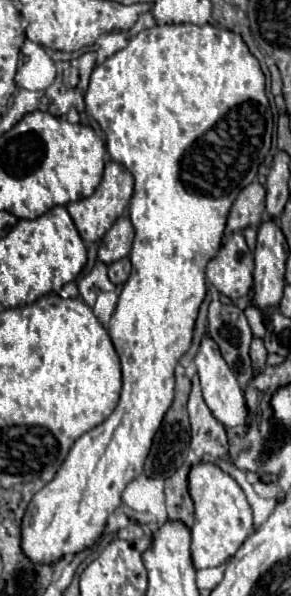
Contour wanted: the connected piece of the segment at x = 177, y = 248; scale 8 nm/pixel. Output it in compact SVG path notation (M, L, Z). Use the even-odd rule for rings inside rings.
M153 24L147 30L133 32L132 28L128 33L129 43L127 46L123 50L119 50L117 54L109 56L103 64L95 66L95 70L91 74L89 88L87 88L84 96L85 112L91 114L99 122L103 132L107 134L107 152L111 154L111 158L115 162L123 164L133 174L133 180L135 180L133 198L131 198L131 204L129 204L129 218L131 218L133 228L135 228L135 242L133 242L133 250L131 250L133 270L131 270L129 280L125 282L125 286L119 294L119 302L117 302L117 308L115 308L115 312L111 316L111 324L109 324L109 336L111 336L111 342L113 342L113 346L117 350L117 356L121 360L123 388L121 388L119 404L113 410L113 414L103 424L99 424L97 428L93 428L93 430L85 432L81 438L77 438L77 442L71 446L65 462L57 470L55 478L51 482L47 482L31 498L31 502L27 506L27 512L23 516L23 522L21 522L21 550L35 564L55 564L67 554L77 554L81 550L91 548L99 540L99 536L103 534L103 530L107 526L107 518L113 514L115 508L121 506L121 494L123 494L125 486L143 472L143 464L145 464L145 458L151 450L153 436L159 430L161 420L163 420L167 408L173 402L173 386L175 386L173 372L175 372L175 366L177 366L179 358L191 346L195 318L197 318L199 306L201 306L201 302L205 298L205 292L207 292L205 266L211 260L211 256L215 256L215 252L219 250L219 244L223 240L227 212L231 210L231 204L235 202L235 196L247 184L251 184L255 180L259 162L263 162L263 158L265 158L265 154L269 152L269 146L271 146L273 116L271 116L271 110L269 110L269 100L265 96L265 76L261 72L261 66L259 66L257 58L249 52L247 44L243 42L243 38L239 34L235 34L231 30L223 30L223 28L211 24L205 24L205 26L195 26L195 24Z

